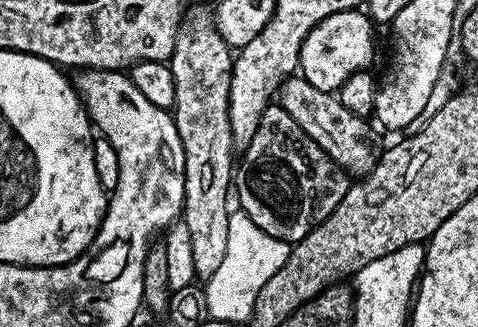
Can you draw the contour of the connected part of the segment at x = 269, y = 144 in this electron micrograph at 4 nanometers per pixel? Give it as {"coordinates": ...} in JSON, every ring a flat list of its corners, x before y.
{"coordinates":[[278,105,267,107,265,113,261,113,261,125,257,125,257,133,253,133,253,141,249,141,249,145,242,152,242,155,238,160,237,170,233,175,233,187,237,192,237,199,239,195,238,206,251,218,253,225,257,225,257,229,265,229,265,233,269,233,269,237,277,237,281,241,292,245,301,242,313,228,321,225,321,221,325,221,325,217,329,217,329,213,333,213,333,209,337,209,337,205,341,205,341,197,345,197,349,186,349,176,347,172,340,169,339,166,308,137,305,129,301,129,301,125,297,125,297,121,293,121,293,117,289,117,289,113,285,113,285,109]]}

